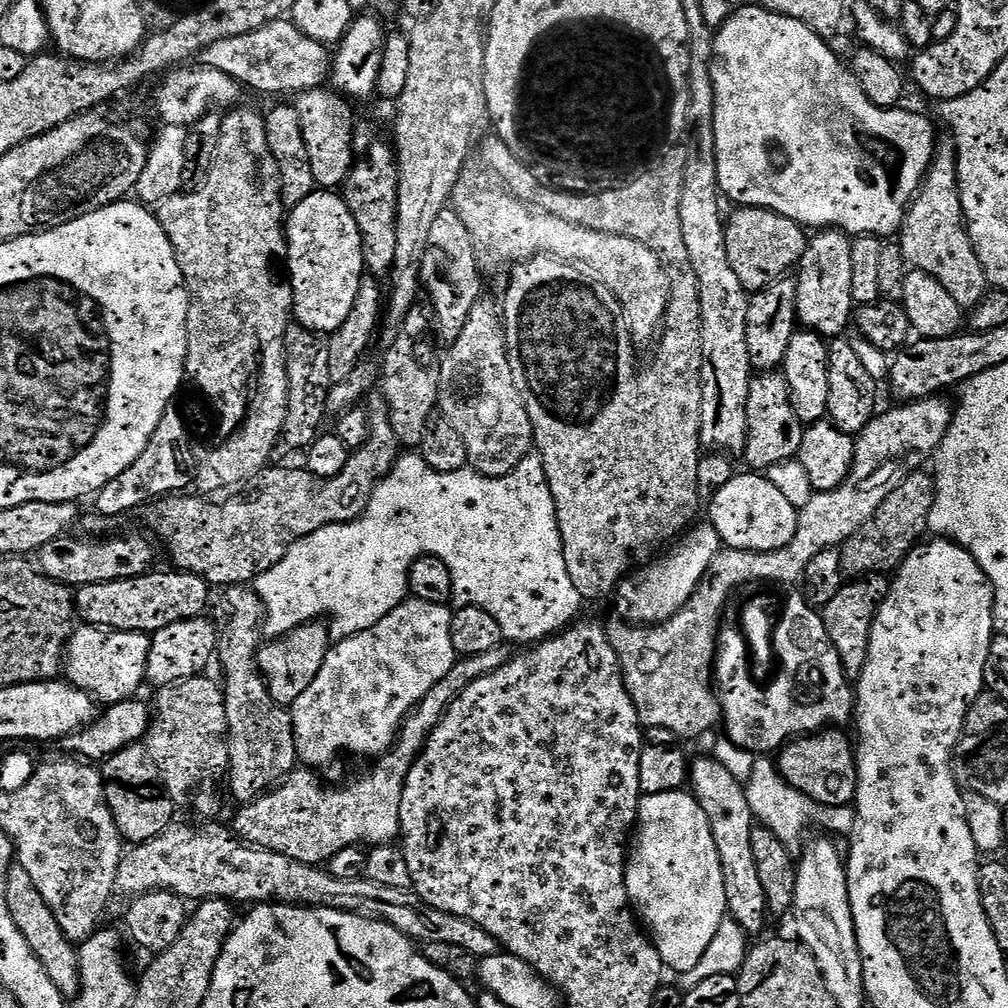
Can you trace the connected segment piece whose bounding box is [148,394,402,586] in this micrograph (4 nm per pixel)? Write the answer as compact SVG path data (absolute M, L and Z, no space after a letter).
M372 394L367 397L366 408L370 413L368 429L370 435L349 455L342 474L334 478L318 478L306 470L296 468L264 467L251 480L247 481L240 500L228 500L225 504L211 504L211 499L200 494L169 494L153 503L148 516L148 524L160 535L168 556L181 572L201 576L210 586L248 586L266 570L278 566L282 558L302 538L312 536L331 524L348 524L356 520L366 510L372 492L390 474L402 452L399 438L390 426L388 408L383 395Z

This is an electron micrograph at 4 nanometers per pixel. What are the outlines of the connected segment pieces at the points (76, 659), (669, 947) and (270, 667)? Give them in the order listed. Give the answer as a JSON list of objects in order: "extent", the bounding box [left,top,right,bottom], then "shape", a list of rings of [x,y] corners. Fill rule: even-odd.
[{"extent":[62,626,149,706],"shape":[[[80,626],[68,637],[66,659],[62,668],[67,683],[88,693],[93,700],[107,706],[131,700],[146,680],[149,637],[142,632],[109,632]]]},{"extent":[626,791,729,974],"shape":[[[691,791],[663,792],[641,799],[634,847],[626,865],[626,890],[628,902],[650,933],[665,969],[673,968],[676,974],[694,970],[729,910],[718,846]]]},{"extent":[256,622,329,706],"shape":[[[324,622],[303,624],[287,636],[261,643],[260,650],[256,653],[256,664],[261,676],[268,681],[268,689],[274,702],[285,706],[294,703],[310,687],[310,682],[318,678],[318,670],[322,670],[322,662],[329,647],[328,626]]]}]

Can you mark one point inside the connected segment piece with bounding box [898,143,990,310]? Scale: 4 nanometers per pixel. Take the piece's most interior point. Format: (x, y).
(934, 238)

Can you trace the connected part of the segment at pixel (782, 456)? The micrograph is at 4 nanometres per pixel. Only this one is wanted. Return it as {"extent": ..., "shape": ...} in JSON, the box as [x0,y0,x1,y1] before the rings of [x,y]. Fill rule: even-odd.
{"extent":[742,370,806,474],"shape":[[[773,370],[753,375],[746,402],[746,418],[748,419],[748,441],[744,447],[742,459],[752,467],[749,469],[764,474],[769,468],[795,461],[799,457],[806,425],[800,421],[798,414],[794,414],[790,386],[779,371]]]}

